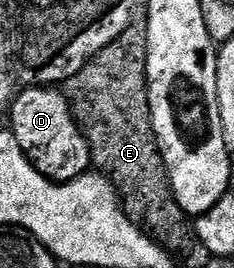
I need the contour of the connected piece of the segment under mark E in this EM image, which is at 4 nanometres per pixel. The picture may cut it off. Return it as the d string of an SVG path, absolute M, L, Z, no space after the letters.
M134 26L125 30L119 40L101 50L94 59L88 60L77 75L66 81L65 92L84 136L91 143L94 167L115 185L127 217L139 225L156 244L167 250L176 250L185 247L190 240L192 242L193 224L171 188L171 173L167 171L159 137L155 134L155 123L151 120L151 93L147 90L146 62L147 34L142 27Z

